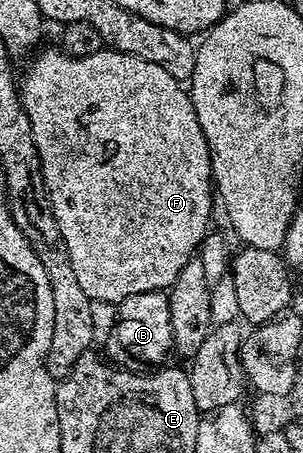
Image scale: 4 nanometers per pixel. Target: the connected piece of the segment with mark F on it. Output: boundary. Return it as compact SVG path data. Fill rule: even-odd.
M62 48L42 50L40 49L30 59L31 67L24 74L22 71L19 95L29 116L29 124L33 128L33 144L41 160L41 172L45 180L49 204L53 208L57 228L61 228L61 240L65 240L65 248L69 252L69 264L73 264L77 284L81 284L85 296L89 296L92 302L112 304L124 302L129 296L137 296L137 292L166 291L173 284L173 280L177 280L177 272L181 272L181 268L185 268L185 264L196 257L212 225L211 149L205 140L205 132L201 132L201 124L197 120L197 112L193 108L190 93L185 89L184 83L169 76L169 72L161 68L161 64L141 60L141 56L122 54L120 50L110 48L104 48L93 56L80 58L69 56Z

